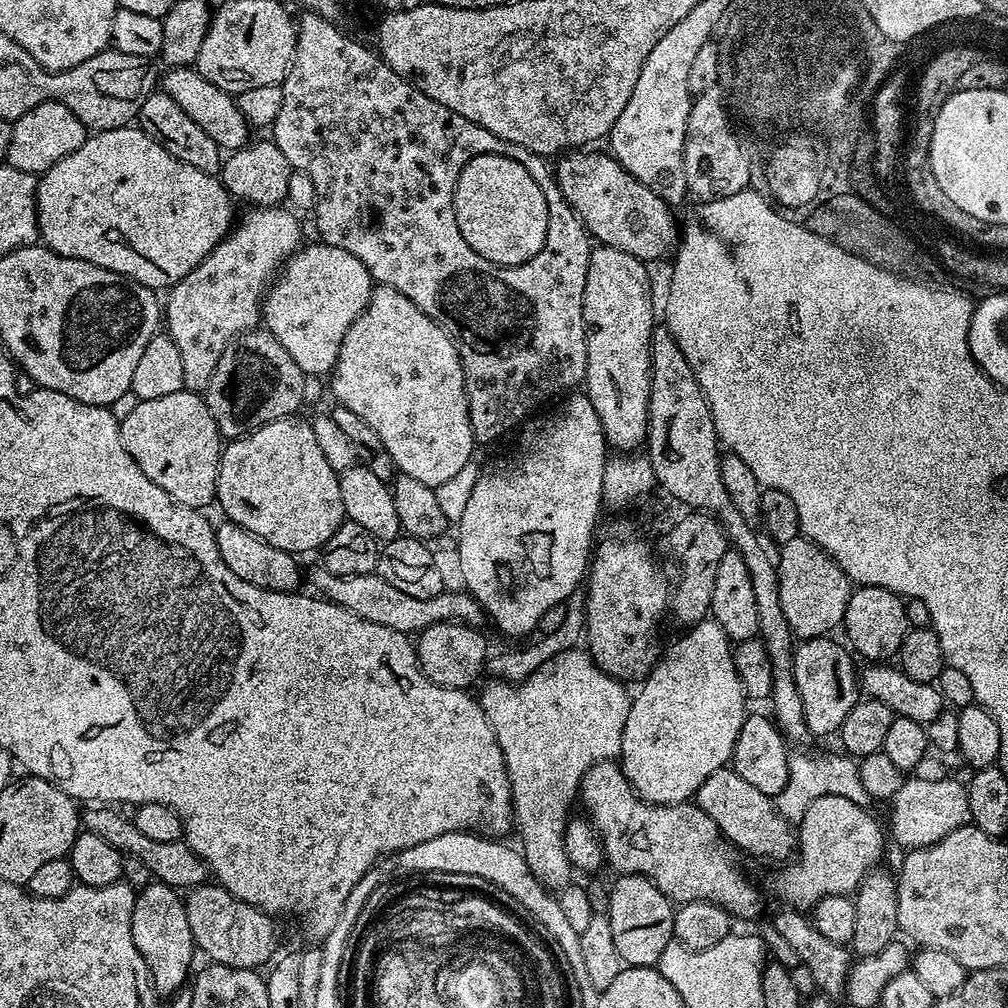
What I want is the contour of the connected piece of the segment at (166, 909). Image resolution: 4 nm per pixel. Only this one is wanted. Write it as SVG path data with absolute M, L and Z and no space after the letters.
M150 882L136 892L132 915L134 946L148 967L152 987L161 997L168 998L189 983L188 963L192 960L194 945L190 934L190 918L184 909L181 893L168 884Z

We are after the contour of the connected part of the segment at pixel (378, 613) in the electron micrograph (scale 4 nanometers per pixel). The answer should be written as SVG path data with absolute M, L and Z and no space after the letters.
M316 566L313 570L312 584L321 597L358 614L358 618L366 618L366 622L374 622L378 626L390 626L390 630L398 630L405 634L419 634L435 624L453 622L480 626L486 620L480 603L467 590L459 590L460 592L445 590L434 598L413 598L410 594L396 589L395 586L390 586L386 578L376 575L375 572L353 576L332 576L322 566Z

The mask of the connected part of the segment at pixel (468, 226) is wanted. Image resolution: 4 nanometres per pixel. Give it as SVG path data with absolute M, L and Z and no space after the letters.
M492 153L472 158L455 184L454 208L467 245L496 267L525 264L545 245L549 226L545 195L516 159Z

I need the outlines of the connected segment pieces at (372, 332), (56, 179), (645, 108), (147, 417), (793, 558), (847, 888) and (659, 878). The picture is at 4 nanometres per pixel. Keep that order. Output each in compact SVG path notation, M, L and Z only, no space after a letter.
M373 287L372 298L364 313L352 323L350 330L346 330L346 338L342 340L336 364L330 373L331 380L332 392L336 395L335 403L346 410L354 410L354 414L358 414L362 422L367 422L377 432L378 438L382 438L386 450L392 455L393 465L403 475L418 478L418 482L426 482L426 486L436 489L453 474L458 474L458 470L462 470L462 466L466 466L468 460L473 459L474 441L468 417L468 396L464 393L464 368L460 364L460 349L456 341L446 334L446 330L442 330L442 326L438 326L426 314L422 314L422 310L418 310L418 306L414 306L414 302L410 302L410 298L406 298L406 294L402 294L397 288Z
M138 126L115 128L105 132L92 132L88 139L82 142L82 146L78 146L78 150L74 150L74 154L62 158L62 162L58 162L53 168L49 168L47 172L39 177L36 190L36 217L38 218L40 240L43 247L62 254L66 258L85 260L94 266L102 266L106 270L127 277L132 273L132 256L144 256L144 258L138 258L138 260L140 262L142 260L146 260L146 262L154 260L154 272L158 268L158 272L162 272L162 274L136 274L133 281L153 290L171 289L172 285L178 283L182 278L186 278L186 274L190 274L190 270L194 270L194 266L201 264L206 258L206 254L210 254L210 250L214 250L214 246L218 246L218 242L224 240L225 236L234 227L232 204L234 205L233 197L228 195L224 185L213 173L203 172L178 158L174 158L174 154L170 154L157 140L150 138Z
M694 70L676 72L676 74L638 74L638 82L634 82L634 94L630 94L630 102L626 102L626 110L618 114L618 122L614 122L612 131L608 133L607 143L612 143L611 155L624 167L642 186L654 190L658 198L668 204L679 206L684 196L689 195L684 169L684 143L686 142L686 126L690 118L694 92L688 89L693 79Z
M185 390L165 394L162 398L140 400L138 406L134 406L134 410L130 410L130 414L120 421L120 437L122 446L126 446L130 458L138 462L142 474L146 474L154 486L162 486L162 490L166 490L172 500L197 510L207 509L207 504L211 505L215 501L222 437L201 393Z
M795 536L790 542L779 545L780 556L775 557L778 574L778 598L782 602L782 614L790 626L793 637L801 641L827 637L841 627L850 602L854 585L847 574L805 536Z
M838 794L813 795L812 804L806 814L798 821L798 855L772 880L772 888L776 896L787 907L797 910L810 910L822 898L827 896L852 896L864 880L865 876L881 863L886 852L886 832L880 829L880 824L868 813L863 804L850 802L850 798L842 798Z
M603 760L598 762L590 770L586 770L586 774L580 780L580 787L578 789L579 803L584 803L584 808L587 819L590 821L593 828L602 837L602 843L604 845L604 855L606 857L607 867L613 868L613 873L623 874L626 876L646 876L650 880L654 880L658 886L658 890L662 890L662 894L666 894L666 898L671 900L673 905L679 906L681 904L689 904L690 902L698 902L699 900L705 900L706 902L714 902L718 906L722 906L729 912L729 914L737 921L740 920L752 920L760 912L760 892L754 885L748 881L748 876L744 873L744 868L740 865L741 853L738 849L727 839L727 837L721 835L718 826L696 806L695 803L685 802L680 804L650 804L636 793L632 788L631 783L624 776L624 772L619 763L611 760Z

